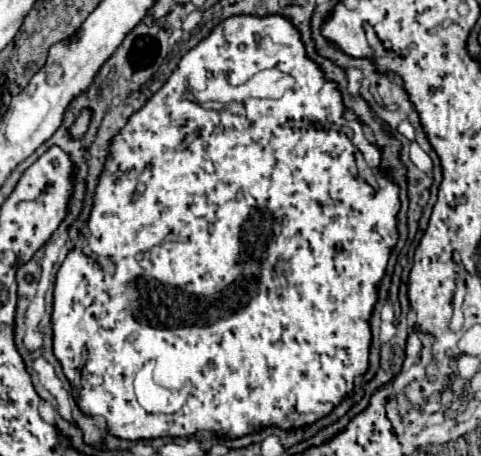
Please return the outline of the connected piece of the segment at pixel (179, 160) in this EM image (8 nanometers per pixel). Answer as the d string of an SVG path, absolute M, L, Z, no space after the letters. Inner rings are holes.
M233 16L223 20L205 40L201 40L193 50L189 50L181 58L179 68L169 76L165 86L159 92L155 92L147 100L147 104L129 118L129 122L111 142L109 162L97 184L97 202L87 224L89 232L83 238L87 252L91 254L67 254L65 262L57 272L53 292L53 352L59 358L63 372L73 386L73 394L79 408L85 414L103 416L107 420L107 430L127 440L159 436L183 438L199 430L209 430L223 438L237 438L249 434L251 426L279 426L287 430L311 424L329 414L333 406L337 406L341 398L351 392L353 380L361 376L369 366L369 314L377 300L377 282L381 282L389 260L389 252L397 242L395 226L399 212L399 188L381 172L379 148L367 142L361 124L357 120L345 120L343 114L345 108L341 104L341 94L337 86L323 78L323 72L315 62L307 60L299 34L287 18ZM275 66L279 72L295 78L295 86L287 90L285 96L279 100L247 100L247 104L239 104L239 112L201 110L199 106L195 112L191 112L195 104L183 98L183 88L187 88L185 82L189 84L189 88L195 88L197 68L201 74L209 72L211 76L225 72L227 82L235 86L247 82L253 74L261 70L271 70ZM367 170L369 182L363 174ZM251 264L255 268L255 274L249 274ZM149 360L157 360L155 372L161 372L159 384L163 384L165 388L181 388L185 386L185 382L191 382L193 390L181 410L173 414L151 414L139 406L133 392L133 378Z

